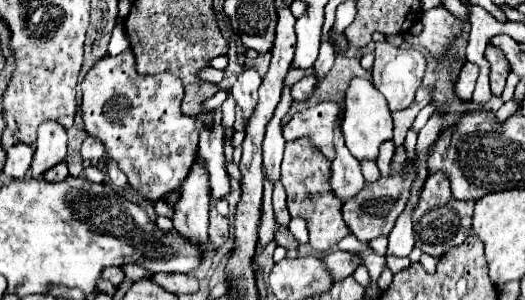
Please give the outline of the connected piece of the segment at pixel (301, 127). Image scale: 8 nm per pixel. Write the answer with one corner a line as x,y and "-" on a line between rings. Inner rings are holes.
319,102
303,112
297,112
287,124
283,124
283,138
297,140
301,136
317,138
317,148
323,148
325,156
335,158
333,150
333,124
341,116
341,106
335,102

